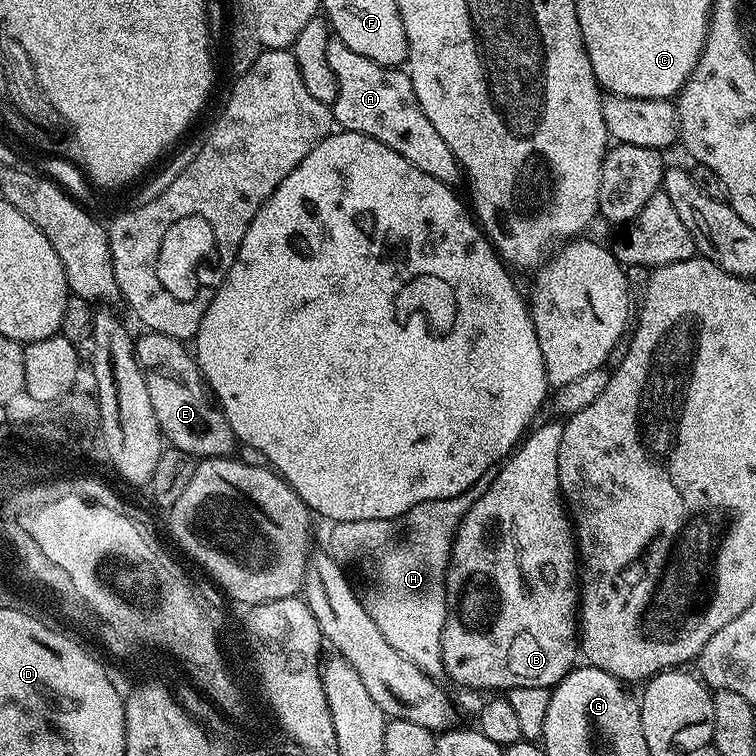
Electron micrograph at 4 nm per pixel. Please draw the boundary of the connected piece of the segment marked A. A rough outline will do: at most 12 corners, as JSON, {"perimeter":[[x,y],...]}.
{"perimeter":[[326,46],[343,131],[361,132],[449,186],[458,158],[403,67]]}

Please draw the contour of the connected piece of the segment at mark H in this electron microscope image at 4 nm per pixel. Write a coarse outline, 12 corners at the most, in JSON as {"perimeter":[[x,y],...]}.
{"perimeter":[[490,490],[414,506],[397,525],[341,520],[327,547],[376,555],[368,612],[427,676],[444,671],[453,535]]}

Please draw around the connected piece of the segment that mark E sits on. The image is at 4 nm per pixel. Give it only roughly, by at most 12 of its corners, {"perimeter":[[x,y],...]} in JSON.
{"perimeter":[[161,332],[134,340],[173,448],[232,456],[238,441],[195,355]]}

